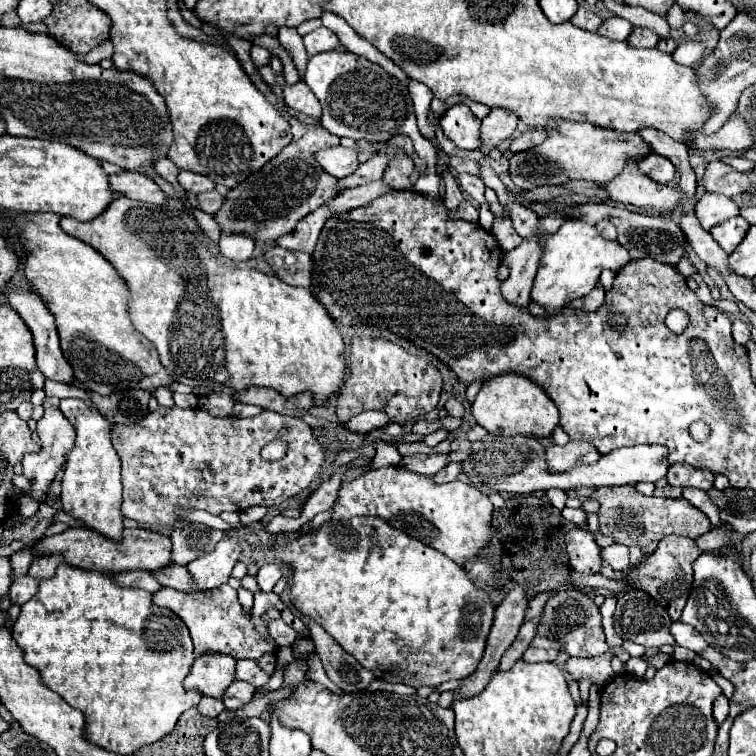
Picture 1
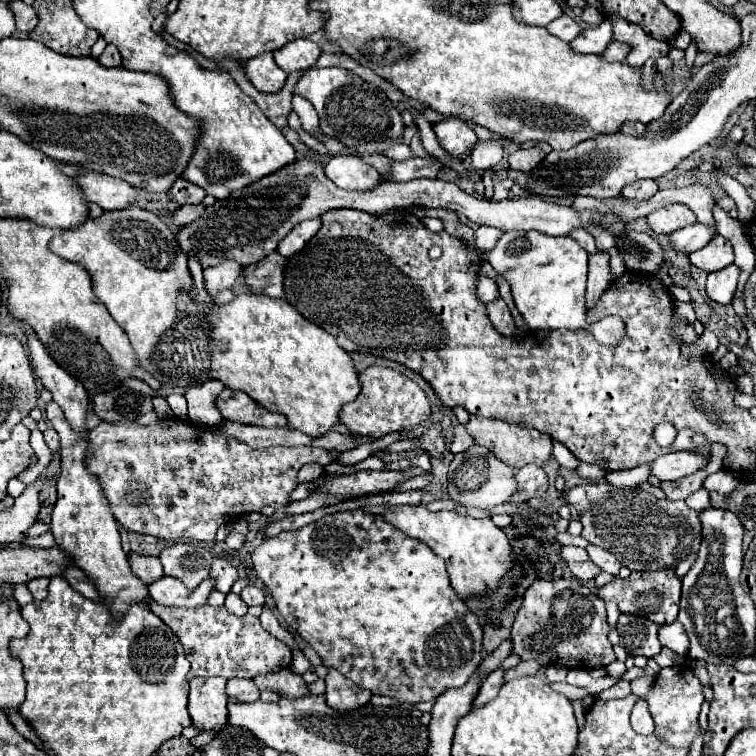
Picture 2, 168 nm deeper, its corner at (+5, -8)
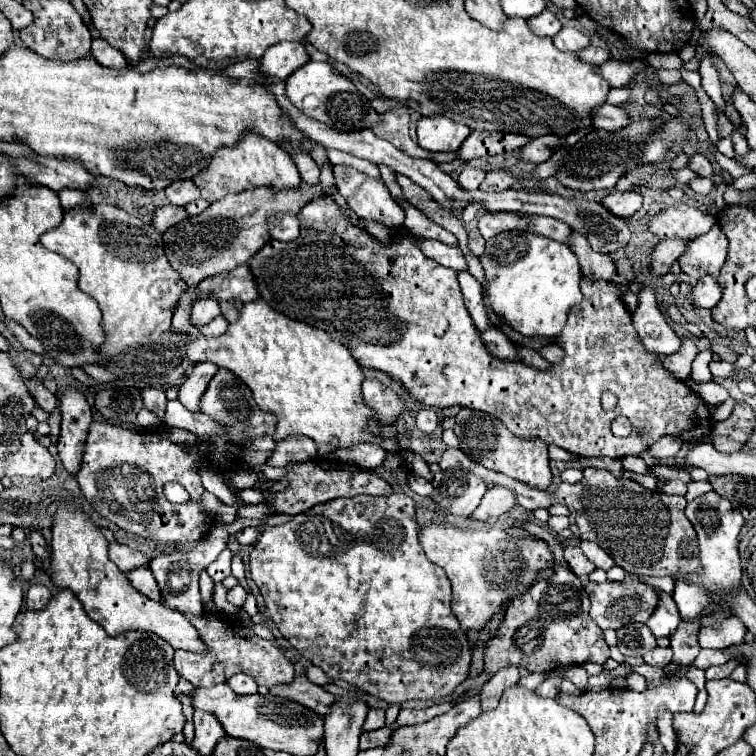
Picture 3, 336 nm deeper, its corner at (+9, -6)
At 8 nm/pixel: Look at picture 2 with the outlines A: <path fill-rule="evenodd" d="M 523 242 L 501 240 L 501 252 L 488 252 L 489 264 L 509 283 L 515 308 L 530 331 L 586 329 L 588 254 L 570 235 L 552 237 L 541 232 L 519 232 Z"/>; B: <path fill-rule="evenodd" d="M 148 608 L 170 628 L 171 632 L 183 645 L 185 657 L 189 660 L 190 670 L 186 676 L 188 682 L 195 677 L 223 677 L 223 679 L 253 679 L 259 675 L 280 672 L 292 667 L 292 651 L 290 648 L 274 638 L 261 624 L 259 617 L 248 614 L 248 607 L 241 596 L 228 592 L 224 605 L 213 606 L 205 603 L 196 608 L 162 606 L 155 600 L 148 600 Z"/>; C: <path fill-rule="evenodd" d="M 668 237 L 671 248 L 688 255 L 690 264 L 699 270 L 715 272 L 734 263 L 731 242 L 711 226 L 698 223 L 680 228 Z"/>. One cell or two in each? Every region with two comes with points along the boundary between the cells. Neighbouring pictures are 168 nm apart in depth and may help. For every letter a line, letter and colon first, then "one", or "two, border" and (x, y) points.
A: one
B: two, border (224, 605), (229, 611), (238, 616), (247, 613)
C: two, border (716, 231), (712, 238), (702, 247), (688, 255)

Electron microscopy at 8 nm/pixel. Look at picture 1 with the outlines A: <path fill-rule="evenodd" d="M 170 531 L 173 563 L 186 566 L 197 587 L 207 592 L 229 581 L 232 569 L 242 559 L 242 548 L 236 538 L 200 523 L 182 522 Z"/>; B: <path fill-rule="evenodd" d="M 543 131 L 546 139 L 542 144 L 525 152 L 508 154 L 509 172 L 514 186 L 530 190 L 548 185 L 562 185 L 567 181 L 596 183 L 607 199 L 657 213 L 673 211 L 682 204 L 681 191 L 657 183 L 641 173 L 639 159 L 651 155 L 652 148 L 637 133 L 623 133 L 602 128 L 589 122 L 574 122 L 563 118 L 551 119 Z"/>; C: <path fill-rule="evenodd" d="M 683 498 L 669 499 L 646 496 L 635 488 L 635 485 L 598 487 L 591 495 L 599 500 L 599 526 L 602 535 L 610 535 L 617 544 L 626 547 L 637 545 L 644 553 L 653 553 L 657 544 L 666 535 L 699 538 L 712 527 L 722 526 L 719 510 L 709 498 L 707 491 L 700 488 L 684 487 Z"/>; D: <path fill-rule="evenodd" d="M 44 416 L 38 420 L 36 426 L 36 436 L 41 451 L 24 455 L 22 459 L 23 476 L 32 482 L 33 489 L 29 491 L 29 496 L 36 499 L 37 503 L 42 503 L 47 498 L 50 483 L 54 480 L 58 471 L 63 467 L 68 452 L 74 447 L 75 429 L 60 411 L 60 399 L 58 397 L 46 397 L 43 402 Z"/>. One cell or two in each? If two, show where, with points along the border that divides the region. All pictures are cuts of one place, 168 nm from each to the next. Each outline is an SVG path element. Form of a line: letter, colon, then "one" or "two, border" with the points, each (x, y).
A: two, border (225, 534), (210, 551), (192, 559), (185, 565)
B: two, border (638, 159), (632, 158), (614, 177), (598, 185)
C: two, border (683, 498), (697, 507), (713, 526)
D: one

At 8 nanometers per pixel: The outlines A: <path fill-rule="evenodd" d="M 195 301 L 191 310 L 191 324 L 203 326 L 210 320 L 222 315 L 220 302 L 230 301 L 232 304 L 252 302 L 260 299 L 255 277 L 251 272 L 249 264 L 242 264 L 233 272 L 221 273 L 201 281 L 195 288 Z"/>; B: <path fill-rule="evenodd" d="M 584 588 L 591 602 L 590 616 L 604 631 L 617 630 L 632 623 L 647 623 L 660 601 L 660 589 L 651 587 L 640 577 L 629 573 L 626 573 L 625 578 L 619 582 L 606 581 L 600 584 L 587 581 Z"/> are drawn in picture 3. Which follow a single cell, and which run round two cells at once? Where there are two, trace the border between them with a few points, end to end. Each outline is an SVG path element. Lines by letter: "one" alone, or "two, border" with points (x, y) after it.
A: two, border (195, 299), (209, 291), (220, 301)
B: one

